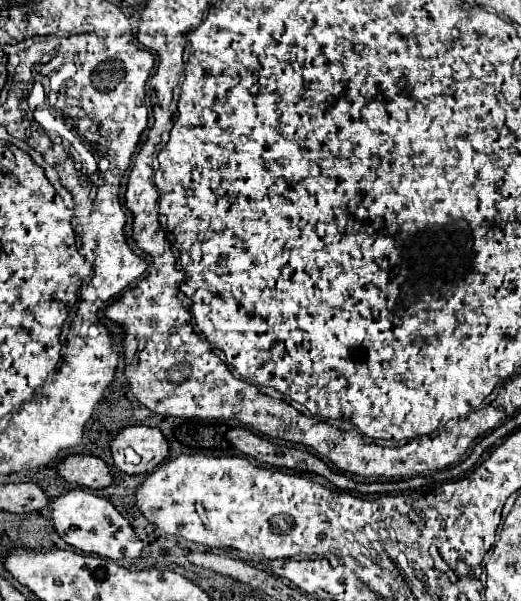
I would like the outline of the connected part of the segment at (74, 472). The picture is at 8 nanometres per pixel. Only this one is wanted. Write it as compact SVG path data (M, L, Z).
M67 455L57 465L57 475L69 483L89 489L101 489L113 483L107 463L93 455Z

